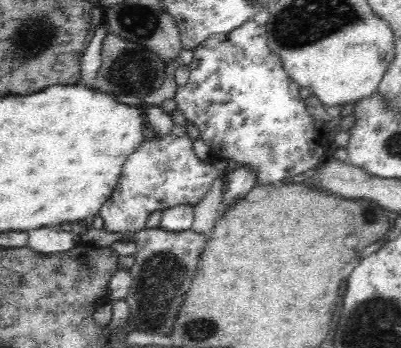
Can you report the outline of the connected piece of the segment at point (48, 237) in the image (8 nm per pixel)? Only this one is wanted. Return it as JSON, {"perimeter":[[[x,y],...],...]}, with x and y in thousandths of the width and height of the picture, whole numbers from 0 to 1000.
{"perimeter":[[[102,652],[70,670],[67,710],[95,721],[97,730],[122,733],[175,721],[195,707],[202,681],[195,661],[160,664],[132,652]]]}

